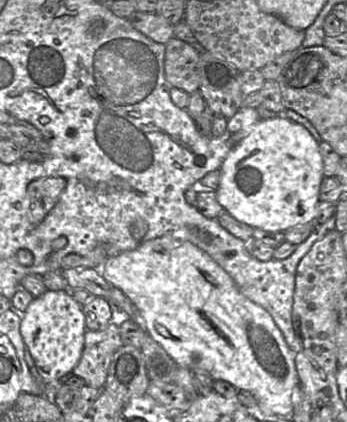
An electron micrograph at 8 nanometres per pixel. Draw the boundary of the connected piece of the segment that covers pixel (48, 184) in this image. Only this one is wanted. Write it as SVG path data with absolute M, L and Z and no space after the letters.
M61 177L39 178L30 182L24 197L27 220L32 224L41 223L65 187L66 181Z

